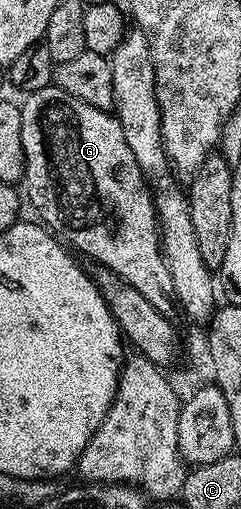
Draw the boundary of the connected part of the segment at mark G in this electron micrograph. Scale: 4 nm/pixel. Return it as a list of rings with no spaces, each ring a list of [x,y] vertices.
[[[55,86],[30,92],[24,97],[24,100],[25,104],[22,103],[20,105],[21,145],[25,155],[25,174],[23,177],[25,188],[23,187],[23,196],[27,201],[28,207],[30,204],[41,215],[39,217],[40,223],[48,228],[50,232],[60,234],[62,237],[69,236],[70,241],[68,240],[68,243],[70,245],[73,243],[74,246],[72,245],[72,247],[78,253],[81,251],[85,256],[94,256],[101,263],[100,267],[102,269],[114,272],[114,274],[120,276],[125,283],[131,285],[135,290],[139,290],[139,294],[143,294],[143,298],[147,298],[147,302],[151,302],[151,306],[155,306],[155,310],[159,310],[164,316],[172,317],[174,315],[173,311],[178,311],[179,305],[173,295],[171,270],[165,261],[163,241],[155,211],[155,200],[151,195],[150,189],[149,192],[145,189],[146,177],[142,173],[139,162],[135,162],[135,154],[131,154],[131,146],[127,146],[127,138],[123,138],[123,126],[117,121],[116,115],[112,111],[104,112],[99,110],[95,106],[91,106],[87,102],[83,102]]]

